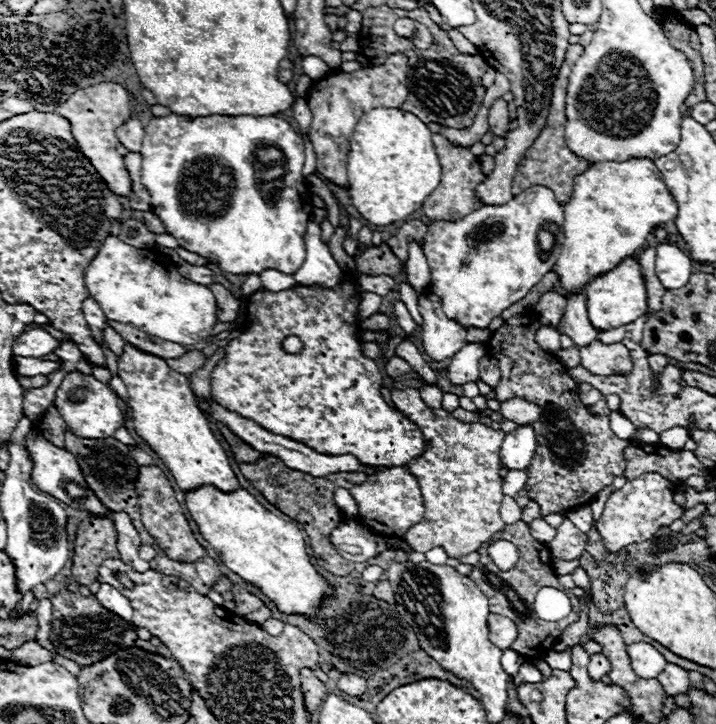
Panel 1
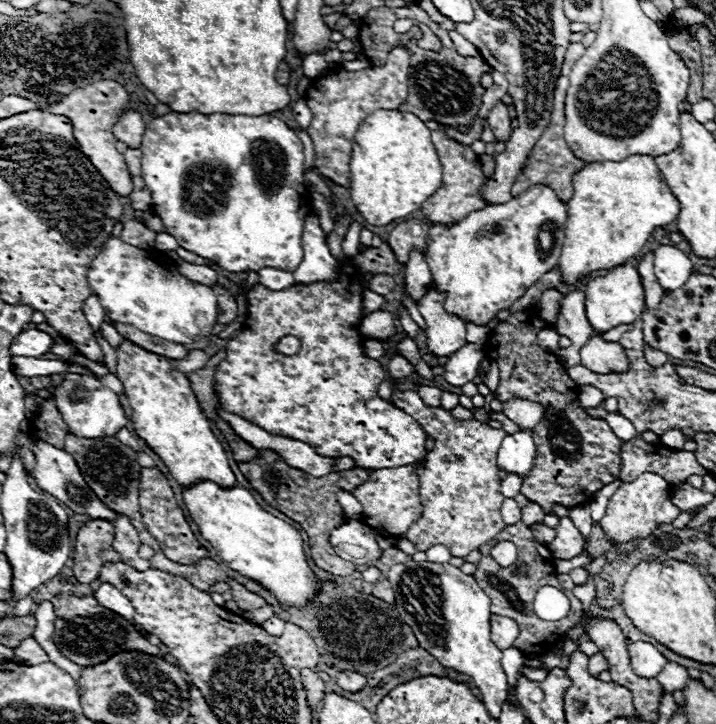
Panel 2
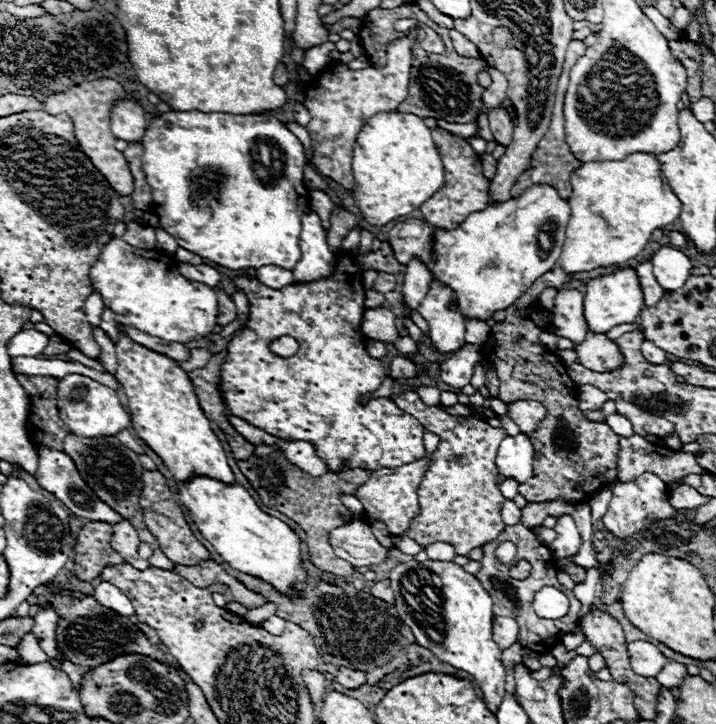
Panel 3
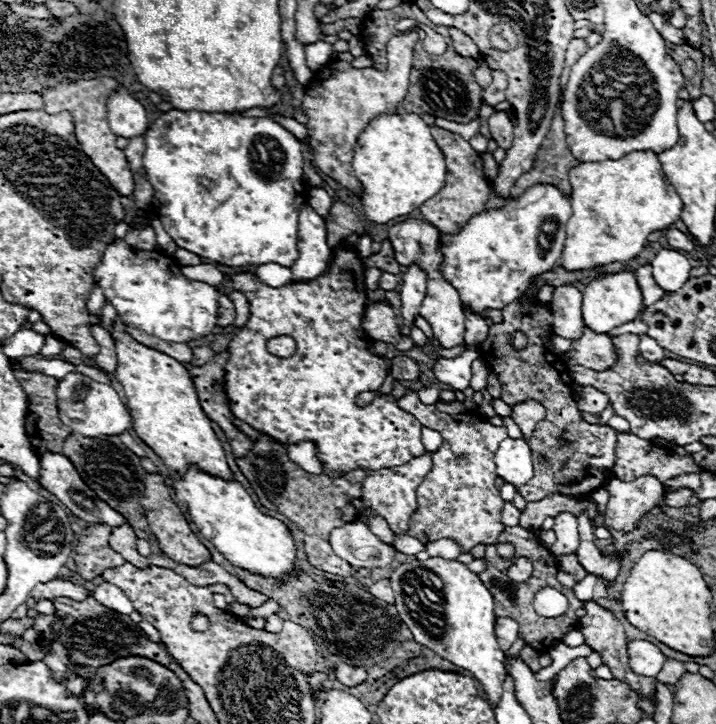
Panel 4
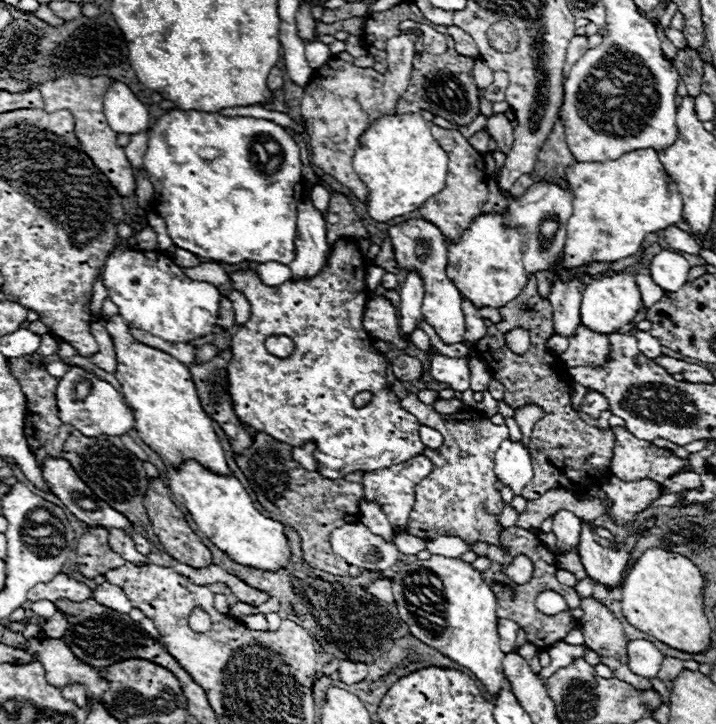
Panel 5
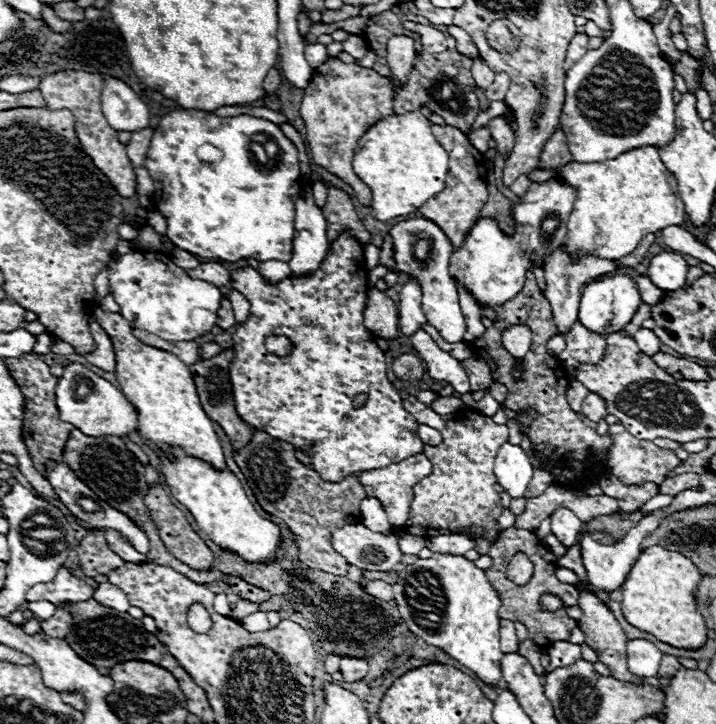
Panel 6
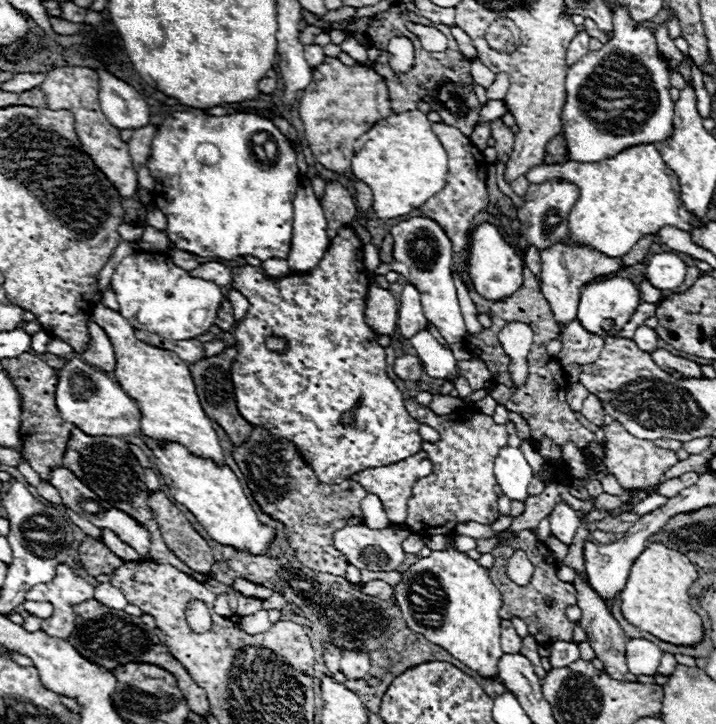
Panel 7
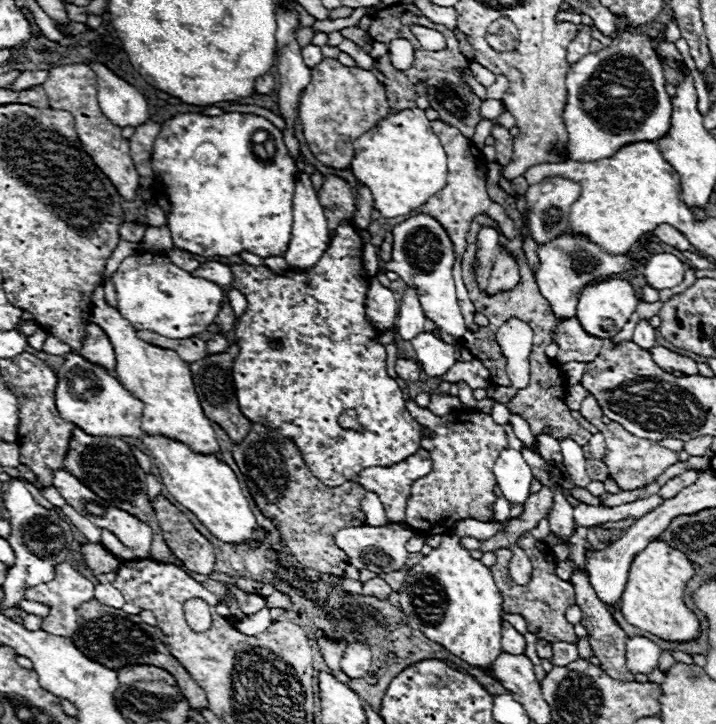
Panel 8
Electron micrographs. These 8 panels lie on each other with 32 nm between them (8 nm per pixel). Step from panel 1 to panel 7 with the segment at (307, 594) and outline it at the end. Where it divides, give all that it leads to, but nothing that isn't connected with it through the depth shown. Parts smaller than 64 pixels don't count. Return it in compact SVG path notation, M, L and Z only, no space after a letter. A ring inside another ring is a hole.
M148 438L144 440L156 456L158 472L162 474L164 484L168 486L172 498L184 504L196 516L198 524L210 534L212 540L216 540L218 544L248 552L252 556L264 554L270 550L276 530L258 520L248 498L244 496L244 490L238 478L228 466L216 466L212 460L192 456L182 444L164 444L164 442L160 444Z

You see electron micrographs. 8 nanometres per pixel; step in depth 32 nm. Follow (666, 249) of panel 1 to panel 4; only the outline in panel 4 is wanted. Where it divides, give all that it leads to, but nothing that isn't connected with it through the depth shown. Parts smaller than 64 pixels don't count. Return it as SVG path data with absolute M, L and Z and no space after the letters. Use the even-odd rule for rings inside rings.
M662 248L652 258L650 264L652 264L652 276L656 284L666 292L676 292L690 278L692 266L688 258L674 248Z

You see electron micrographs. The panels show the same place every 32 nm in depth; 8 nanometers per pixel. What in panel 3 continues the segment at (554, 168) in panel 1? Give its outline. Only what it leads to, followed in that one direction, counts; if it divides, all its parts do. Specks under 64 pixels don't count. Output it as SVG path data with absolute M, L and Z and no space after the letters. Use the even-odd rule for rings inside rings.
M572 40L572 42L570 42L568 52L566 52L566 60L564 60L564 68L562 68L562 74L560 74L560 80L558 80L558 88L556 88L556 104L554 104L554 112L552 112L552 122L550 122L550 126L548 126L544 138L538 142L538 146L536 146L536 150L534 150L534 154L532 154L530 168L528 168L524 174L520 174L518 180L514 182L514 186L512 186L512 190L510 190L512 196L520 196L526 188L530 188L530 186L534 186L534 184L550 184L552 188L558 190L558 194L560 194L564 200L568 200L568 198L572 196L570 174L572 174L572 170L580 168L582 162L580 162L578 158L574 158L574 154L570 152L570 148L568 148L568 144L566 144L566 140L564 140L564 114L562 114L564 106L562 106L562 102L564 102L564 92L566 92L566 88L568 88L570 68L576 64L576 60L578 60L580 56L584 56L584 50L586 50L586 46L584 46L580 40Z

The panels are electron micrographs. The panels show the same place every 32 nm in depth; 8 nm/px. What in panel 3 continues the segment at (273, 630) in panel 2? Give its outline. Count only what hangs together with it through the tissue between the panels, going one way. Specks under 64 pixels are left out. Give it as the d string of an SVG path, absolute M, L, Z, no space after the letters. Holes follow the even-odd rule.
M270 616L264 624L262 624L262 628L266 630L266 632L270 632L270 634L282 634L282 630L284 630L284 620L282 618L278 618L278 616Z

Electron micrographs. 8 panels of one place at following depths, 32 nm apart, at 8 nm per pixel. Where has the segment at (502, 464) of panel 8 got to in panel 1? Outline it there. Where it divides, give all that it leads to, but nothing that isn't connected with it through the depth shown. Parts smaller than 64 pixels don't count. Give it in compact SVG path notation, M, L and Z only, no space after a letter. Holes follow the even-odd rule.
M518 424L516 430L506 432L502 444L502 464L506 468L530 468L536 448L536 432L530 424Z

